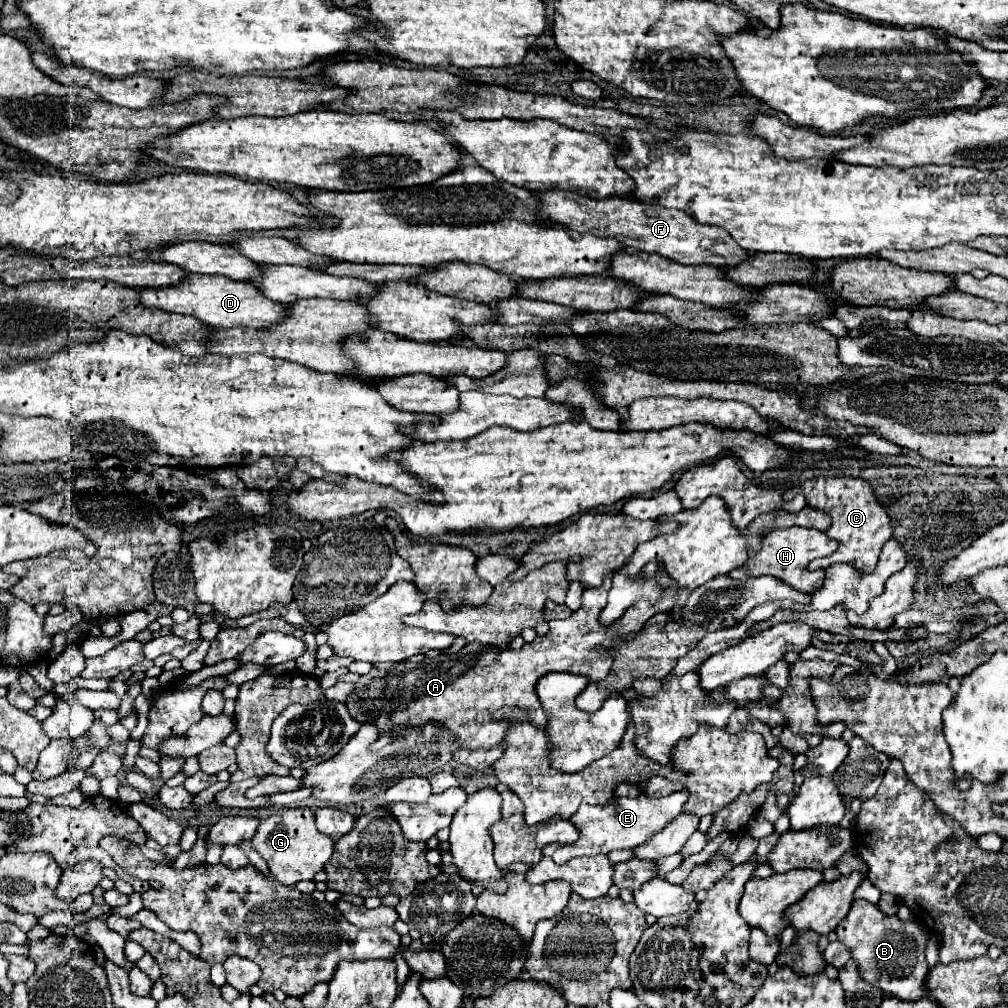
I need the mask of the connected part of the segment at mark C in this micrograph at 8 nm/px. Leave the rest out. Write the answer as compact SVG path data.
M817 477L817 479L805 481L799 489L787 491L783 499L789 501L797 493L805 495L809 507L823 511L831 517L831 527L825 533L827 537L839 543L839 547L831 555L811 561L807 569L815 571L815 569L825 569L833 563L851 563L861 573L871 573L877 565L881 547L891 537L891 525L889 525L887 509L877 505L877 497L873 495L873 489L869 487L869 483L861 479L851 479L851 477Z

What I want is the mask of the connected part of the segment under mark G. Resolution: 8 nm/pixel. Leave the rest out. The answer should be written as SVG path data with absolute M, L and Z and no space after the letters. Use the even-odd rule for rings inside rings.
M285 809L261 819L255 837L251 837L251 845L267 861L271 873L283 885L313 879L333 855L333 841L317 831L315 815L309 809Z

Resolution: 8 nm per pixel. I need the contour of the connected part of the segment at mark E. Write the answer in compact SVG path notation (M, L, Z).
M675 791L667 797L655 799L655 797L617 797L607 805L581 805L575 815L569 817L569 821L577 827L579 839L571 845L545 845L543 855L551 857L557 865L567 863L571 857L581 857L581 855L599 855L599 853L609 853L613 849L635 849L639 847L647 837L659 833L669 821L673 821L681 811L687 801L689 793L687 791Z

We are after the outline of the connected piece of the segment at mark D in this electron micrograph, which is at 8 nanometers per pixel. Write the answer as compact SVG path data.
M189 273L181 285L167 289L145 289L141 291L143 305L151 305L163 311L181 313L197 317L199 321L211 327L255 327L265 329L277 325L287 315L287 305L279 305L277 301L267 301L251 281L233 281L229 277L219 275L193 275Z

